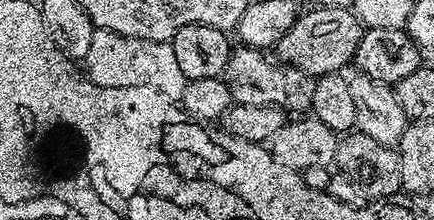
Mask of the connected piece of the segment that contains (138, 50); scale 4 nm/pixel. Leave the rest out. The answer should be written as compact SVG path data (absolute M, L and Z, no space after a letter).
M102 28L95 30L92 43L82 63L90 80L101 87L128 88L148 85L164 93L170 99L180 101L189 84L189 80L177 64L175 49L171 42L126 37Z

